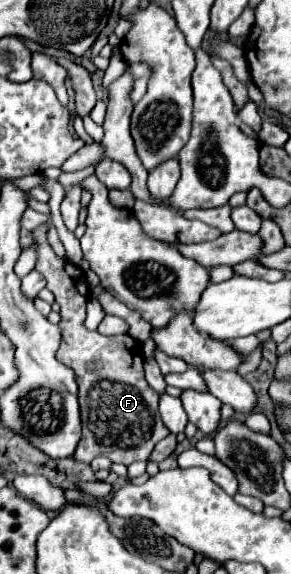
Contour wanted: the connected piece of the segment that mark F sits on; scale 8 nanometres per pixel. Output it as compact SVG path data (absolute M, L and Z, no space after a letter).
M39 226L37 230L33 230L33 238L37 242L37 266L35 270L39 270L43 274L43 278L47 280L47 288L55 294L55 302L61 306L61 346L57 350L57 360L69 368L73 368L75 372L75 380L79 386L79 404L81 404L81 422L83 422L83 436L77 444L75 450L75 460L89 464L95 456L107 456L113 462L121 462L125 466L129 466L131 462L137 460L147 460L149 454L153 452L155 444L159 440L163 440L169 430L165 428L165 424L161 422L159 416L159 394L147 384L145 374L143 374L143 350L141 350L141 342L137 342L135 338L131 338L129 334L121 334L121 336L103 336L99 332L89 332L83 322L85 322L85 306L87 306L87 298L89 298L89 282L85 278L85 272L71 264L69 260L59 258L53 248L47 242L47 226Z

